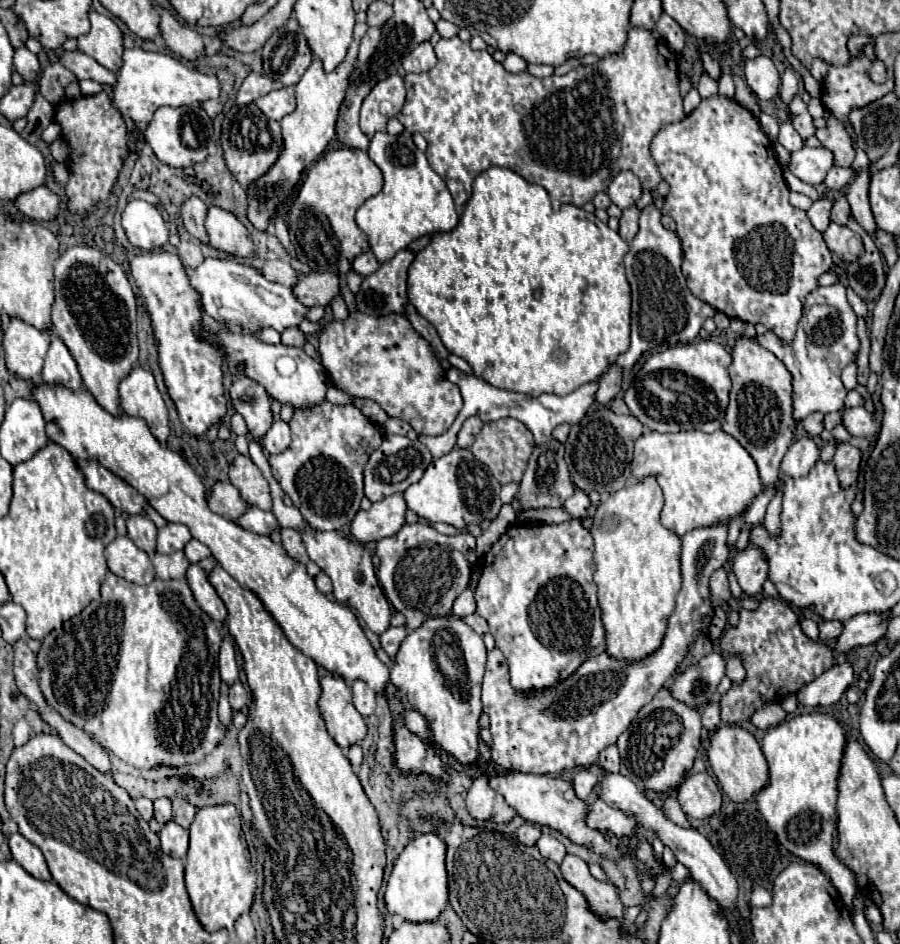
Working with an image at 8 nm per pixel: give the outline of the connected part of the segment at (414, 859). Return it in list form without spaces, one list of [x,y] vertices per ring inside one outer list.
[[[421,834],[411,840],[399,854],[393,872],[387,880],[385,904],[389,912],[403,916],[411,922],[435,920],[447,906],[447,870],[445,870],[445,842],[435,834]]]

